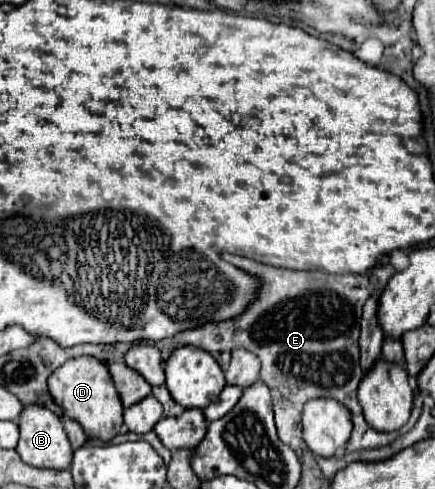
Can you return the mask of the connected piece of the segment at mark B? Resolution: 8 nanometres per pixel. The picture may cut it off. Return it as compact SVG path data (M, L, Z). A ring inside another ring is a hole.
M28 404L22 408L18 416L18 426L20 426L20 442L16 446L16 452L26 464L36 468L54 468L54 470L66 470L70 466L72 448L64 432L62 420L54 412L38 404Z

